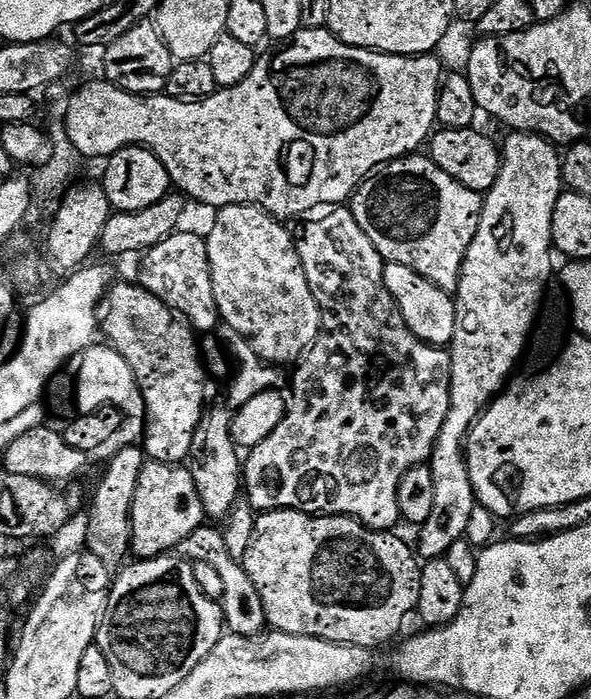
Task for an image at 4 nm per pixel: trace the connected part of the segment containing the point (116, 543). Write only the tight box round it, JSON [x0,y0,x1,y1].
[86,444,146,570]

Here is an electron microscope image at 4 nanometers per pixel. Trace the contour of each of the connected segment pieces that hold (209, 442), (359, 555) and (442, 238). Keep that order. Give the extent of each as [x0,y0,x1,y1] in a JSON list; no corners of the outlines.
[[190,407,242,522],[242,510,422,650],[350,154,485,294]]

